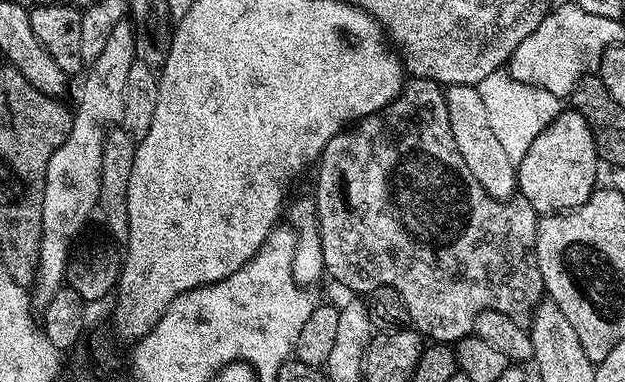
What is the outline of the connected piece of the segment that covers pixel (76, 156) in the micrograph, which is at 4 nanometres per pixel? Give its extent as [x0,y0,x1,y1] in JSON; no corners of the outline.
[33,23,136,309]

